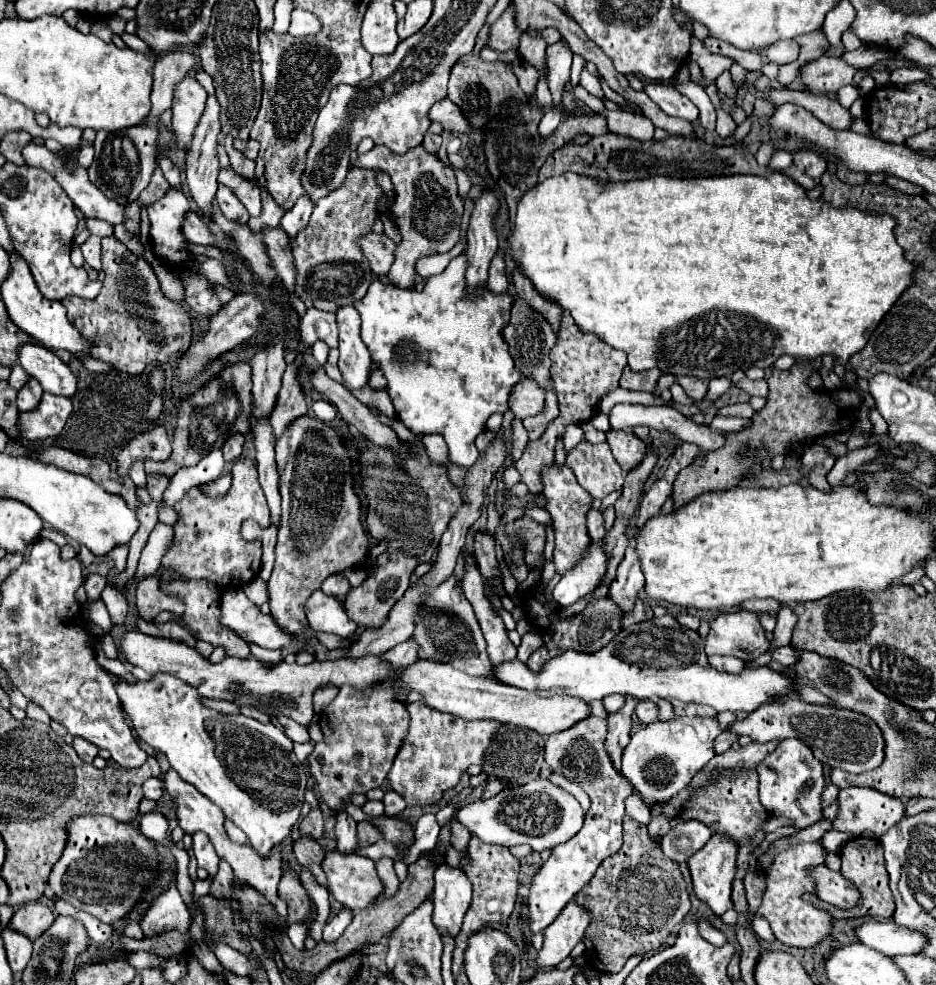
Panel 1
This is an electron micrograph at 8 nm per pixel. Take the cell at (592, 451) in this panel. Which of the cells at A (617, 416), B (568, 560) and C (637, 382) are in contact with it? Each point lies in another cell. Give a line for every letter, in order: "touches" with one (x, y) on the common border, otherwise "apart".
A: apart
B: touches (578, 483)
C: apart

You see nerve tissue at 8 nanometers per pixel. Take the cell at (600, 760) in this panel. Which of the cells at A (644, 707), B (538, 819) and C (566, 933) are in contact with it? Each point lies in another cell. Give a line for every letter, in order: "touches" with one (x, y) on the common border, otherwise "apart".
A: apart
B: touches (574, 835)
C: touches (559, 914)

